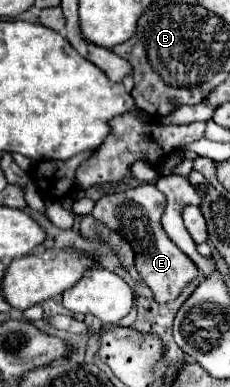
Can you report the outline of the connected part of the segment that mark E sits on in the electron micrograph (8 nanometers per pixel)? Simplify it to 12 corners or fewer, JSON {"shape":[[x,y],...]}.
{"shape":[[155,184],[105,194],[93,216],[121,234],[155,302],[197,278],[161,226]]}

